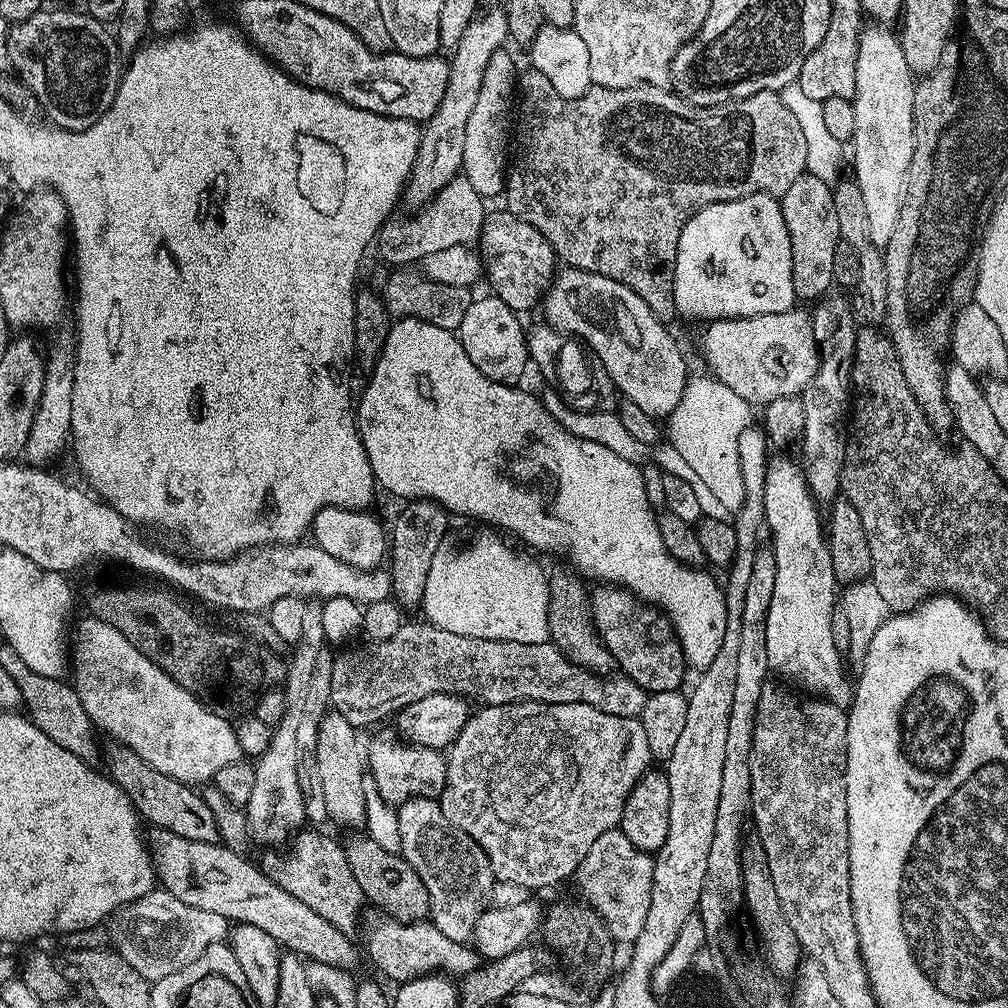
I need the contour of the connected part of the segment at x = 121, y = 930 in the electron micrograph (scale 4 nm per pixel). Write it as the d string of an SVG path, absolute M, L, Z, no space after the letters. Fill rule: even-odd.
M155 888L142 898L134 899L116 908L109 917L108 929L111 947L115 948L116 952L138 971L138 974L153 984L194 962L194 959L200 957L210 945L225 941L230 934L230 922L213 911L199 910L196 906L190 906L189 903L176 898L174 894L163 888Z

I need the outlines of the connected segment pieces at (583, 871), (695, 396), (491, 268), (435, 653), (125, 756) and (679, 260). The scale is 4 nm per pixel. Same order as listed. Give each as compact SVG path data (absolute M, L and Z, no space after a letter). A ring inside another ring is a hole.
M615 827L590 846L590 854L586 854L576 867L574 883L584 891L583 899L604 919L617 941L634 942L638 934L642 934L650 910L650 894L654 890L655 865L655 859L649 853L634 846L634 842Z
M689 375L678 406L666 417L666 440L686 458L728 513L735 514L746 494L742 466L738 466L738 438L753 423L754 408L715 376L703 375Z
M501 210L485 215L480 231L478 251L482 261L482 272L488 276L491 295L498 297L510 310L525 314L539 305L545 292L552 284L552 278L558 271L558 257L550 242L530 222L522 222L513 212Z
M406 622L398 630L398 634L393 634L390 638L364 642L361 648L352 648L349 652L342 654L340 652L335 657L331 707L335 711L340 712L346 718L346 722L350 722L358 730L364 730L364 728L370 727L371 724L376 724L379 720L386 719L388 715L391 717L393 713L405 708L407 704L418 702L430 694L455 694L456 696L464 697L469 702L475 702L477 700L475 703L480 706L487 706L489 704L514 704L518 700L538 700L540 702L546 702L547 704L585 704L586 706L594 706L606 714L618 714L619 716L639 717L641 710L644 709L646 699L644 688L635 684L630 677L623 674L599 676L590 670L586 670L582 666L578 666L574 662L570 662L570 658L566 658L566 654L556 648L556 645L551 642L527 644L526 642L510 642L509 640L495 640L494 638L470 638L466 634L453 634L451 630L442 630L438 626L427 622L419 623L412 624L412 622Z
M109 739L107 743L108 745L103 745L102 748L102 764L105 764L103 767L107 775L111 776L112 781L128 795L137 813L147 823L149 820L149 825L165 828L194 842L217 839L216 815L193 785L176 781L162 770L156 770L154 766L140 758L130 746L116 739Z
M755 192L746 198L738 198L730 202L721 204L711 204L700 212L696 212L686 222L682 230L682 238L678 238L678 254L676 255L676 265L672 271L672 281L674 282L674 302L676 311L681 317L693 316L696 320L711 322L714 320L729 320L739 316L757 316L758 314L770 314L771 312L791 312L797 303L794 294L794 278L792 277L792 255L790 254L790 234L786 230L786 222L782 218L780 201L775 196L768 195L767 192Z

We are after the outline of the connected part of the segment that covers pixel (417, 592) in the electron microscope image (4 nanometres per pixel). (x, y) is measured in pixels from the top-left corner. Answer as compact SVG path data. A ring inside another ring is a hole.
M409 500L390 524L390 571L392 596L398 605L409 610L419 607L424 600L426 578L437 552L441 551L444 535L448 532L450 513L433 500Z

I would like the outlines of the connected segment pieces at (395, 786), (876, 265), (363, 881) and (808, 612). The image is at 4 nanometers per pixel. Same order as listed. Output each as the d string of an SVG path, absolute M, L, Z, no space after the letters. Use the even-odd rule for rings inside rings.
M395 731L392 732L380 732L366 744L366 768L374 778L382 798L392 806L399 806L412 796L438 798L446 786L448 761L445 753L439 748L409 744Z
M841 178L832 188L832 197L834 198L834 211L838 214L841 241L854 246L854 254L858 254L858 286L854 290L854 296L860 299L860 308L858 304L859 319L868 326L883 325L886 320L886 266L884 265L883 251L877 248L876 243L870 238L870 225L867 220L866 205L862 199L862 190L858 190L855 179Z
M352 832L347 836L349 837L344 838L342 842L344 853L365 899L370 904L377 903L385 915L390 915L398 921L425 921L430 913L430 896L424 882L406 859L399 853L386 850L365 833Z
M788 456L769 459L764 483L764 523L767 531L772 531L770 550L774 554L774 564L778 566L766 626L768 662L771 671L780 675L777 677L783 681L805 693L846 708L851 705L854 688L851 679L848 680L846 676L842 652L836 648L832 635L832 616L838 602L838 581L834 574L834 562L830 562L821 505L806 482L801 461L797 460L791 460Z

